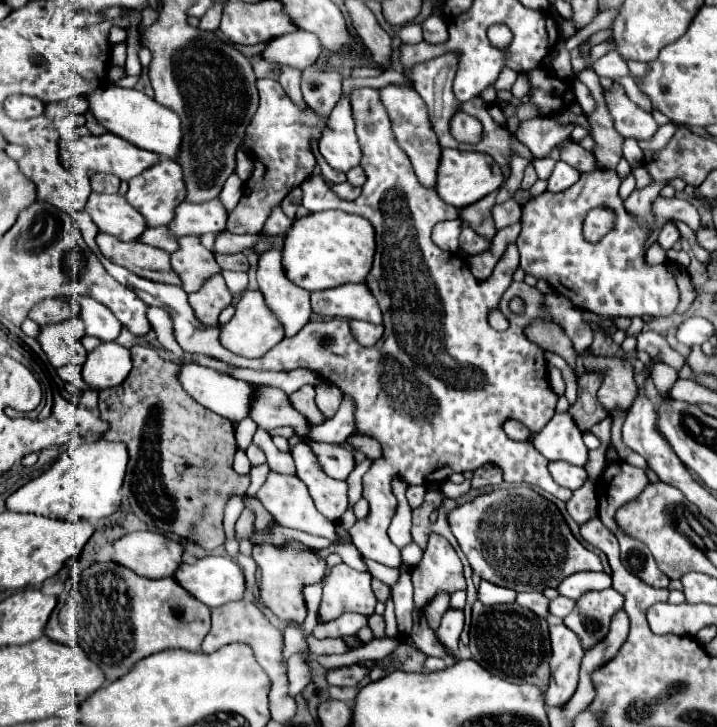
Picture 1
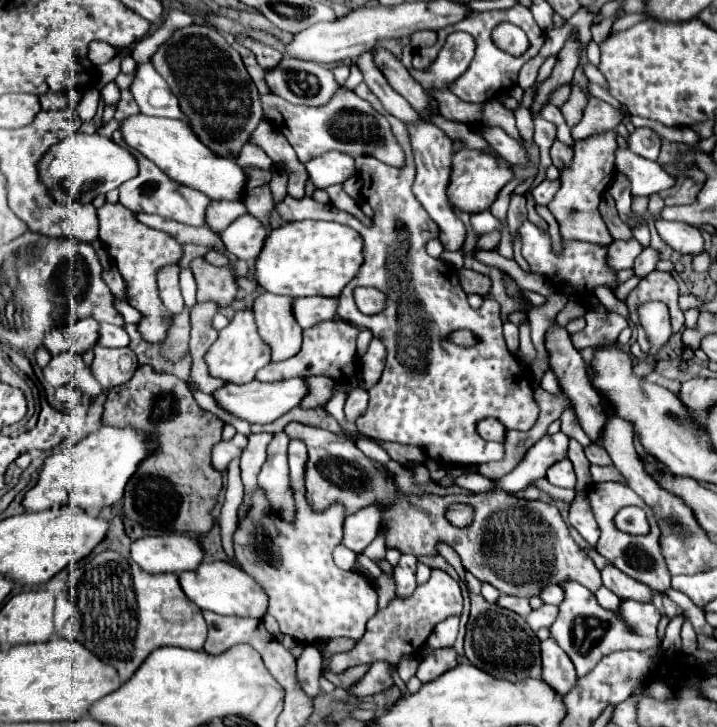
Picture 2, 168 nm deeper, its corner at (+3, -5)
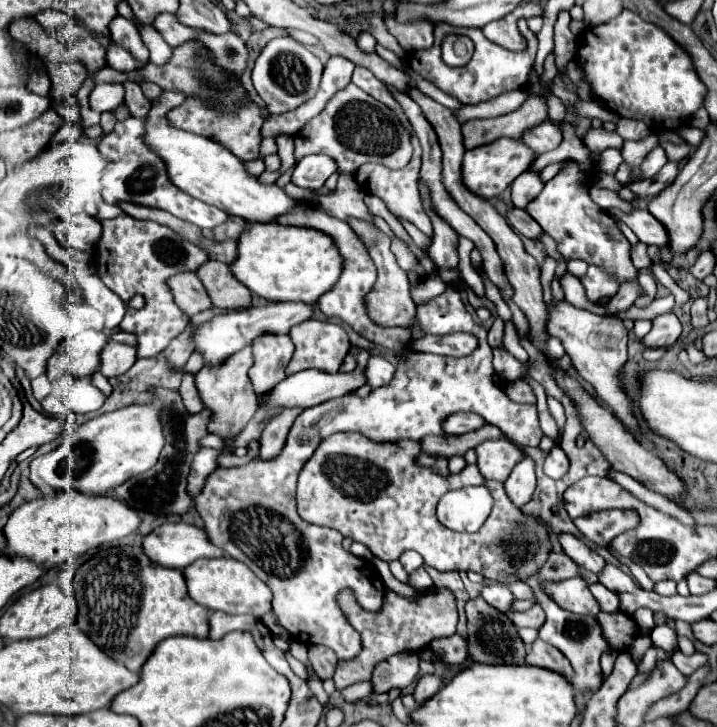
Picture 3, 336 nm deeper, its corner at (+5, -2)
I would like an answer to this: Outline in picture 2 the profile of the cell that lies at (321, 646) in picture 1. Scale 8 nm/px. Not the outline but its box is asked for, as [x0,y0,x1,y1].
[328,568,462,672]

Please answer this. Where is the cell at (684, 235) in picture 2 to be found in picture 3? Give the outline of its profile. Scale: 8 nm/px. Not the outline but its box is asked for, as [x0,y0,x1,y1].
[608,207,668,247]

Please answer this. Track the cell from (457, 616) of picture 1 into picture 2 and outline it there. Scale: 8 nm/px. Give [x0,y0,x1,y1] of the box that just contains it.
[416,646,458,682]

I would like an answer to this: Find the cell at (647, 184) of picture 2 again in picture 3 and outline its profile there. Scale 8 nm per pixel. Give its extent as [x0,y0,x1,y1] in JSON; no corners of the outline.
[600,149,622,173]

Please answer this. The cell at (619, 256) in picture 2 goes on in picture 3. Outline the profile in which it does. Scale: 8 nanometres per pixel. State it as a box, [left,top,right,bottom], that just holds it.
[578,267,618,303]

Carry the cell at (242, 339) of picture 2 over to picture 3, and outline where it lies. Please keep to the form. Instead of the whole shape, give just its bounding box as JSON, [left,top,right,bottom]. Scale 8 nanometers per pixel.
[196,347,258,445]

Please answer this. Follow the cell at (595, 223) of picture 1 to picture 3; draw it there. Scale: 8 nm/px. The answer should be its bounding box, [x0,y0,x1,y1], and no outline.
[526,161,638,283]

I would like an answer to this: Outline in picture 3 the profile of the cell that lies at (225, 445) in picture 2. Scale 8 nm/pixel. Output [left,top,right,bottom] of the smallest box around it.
[186,449,218,497]

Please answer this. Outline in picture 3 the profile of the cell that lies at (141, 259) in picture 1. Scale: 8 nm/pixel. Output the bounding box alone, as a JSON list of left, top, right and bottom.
[168,273,214,317]

